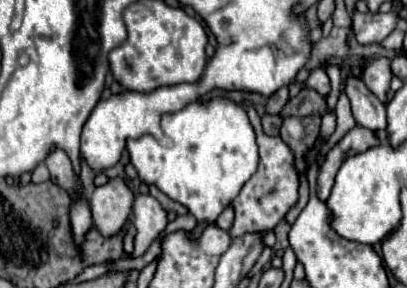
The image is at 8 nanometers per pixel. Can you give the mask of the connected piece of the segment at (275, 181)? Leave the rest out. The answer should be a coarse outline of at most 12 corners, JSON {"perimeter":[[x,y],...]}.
{"perimeter":[[249,106],[259,169],[231,201],[233,233],[273,231],[299,199],[291,147]]}

